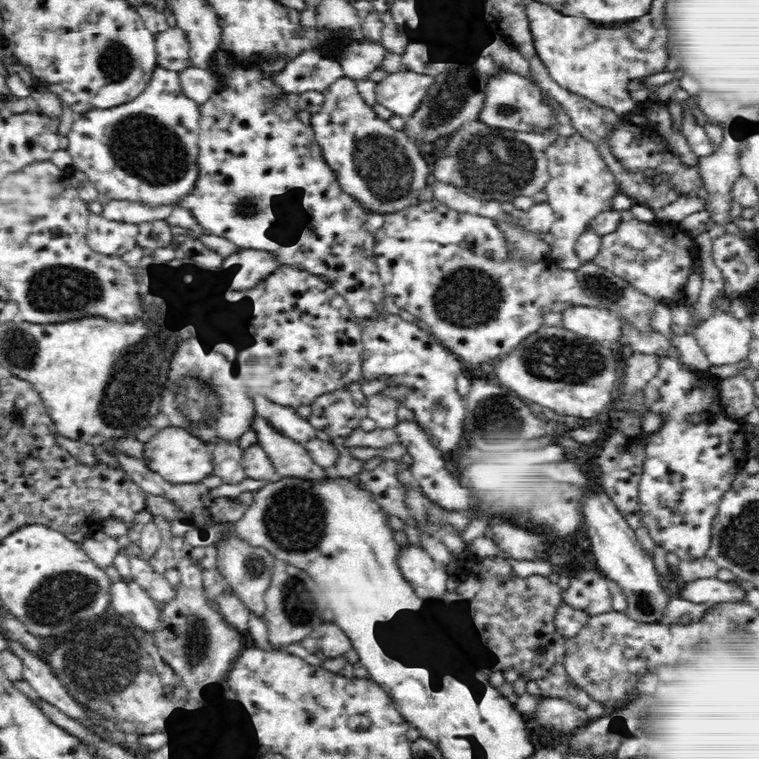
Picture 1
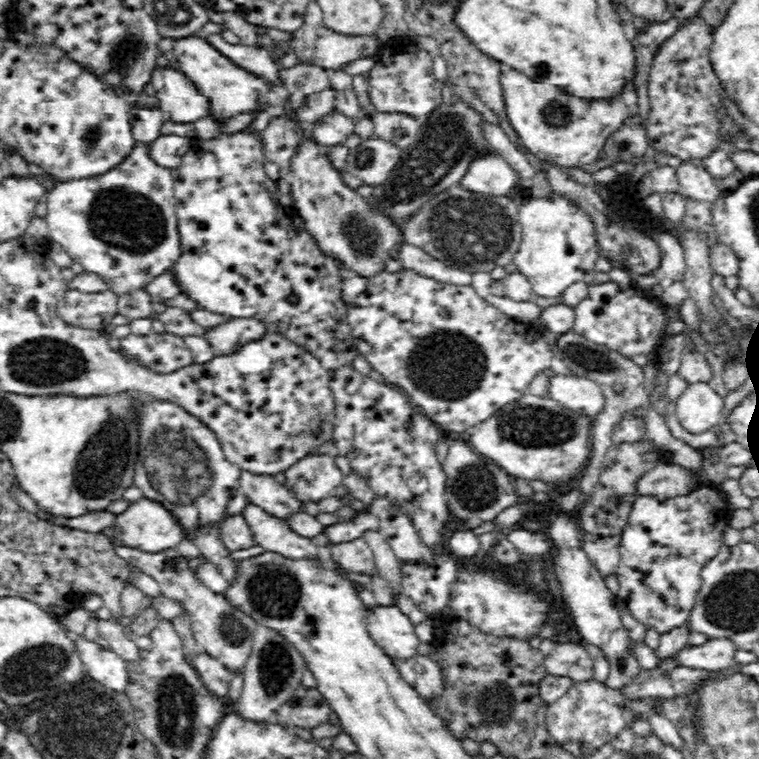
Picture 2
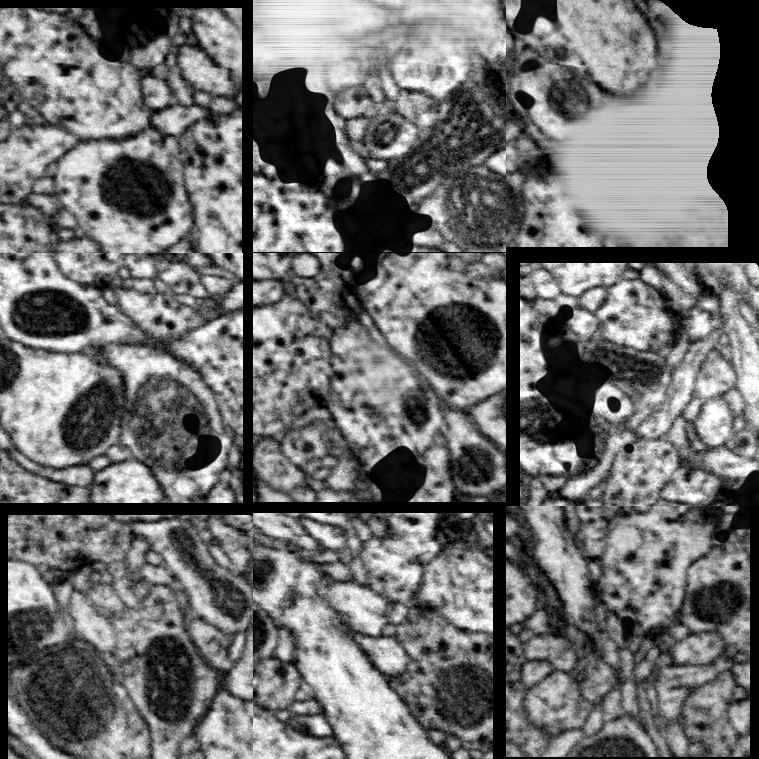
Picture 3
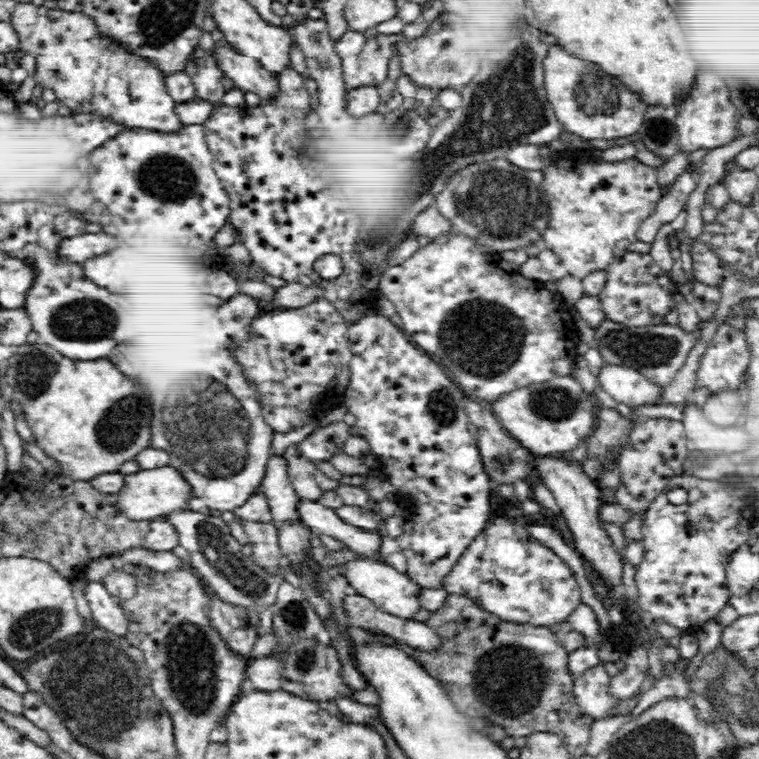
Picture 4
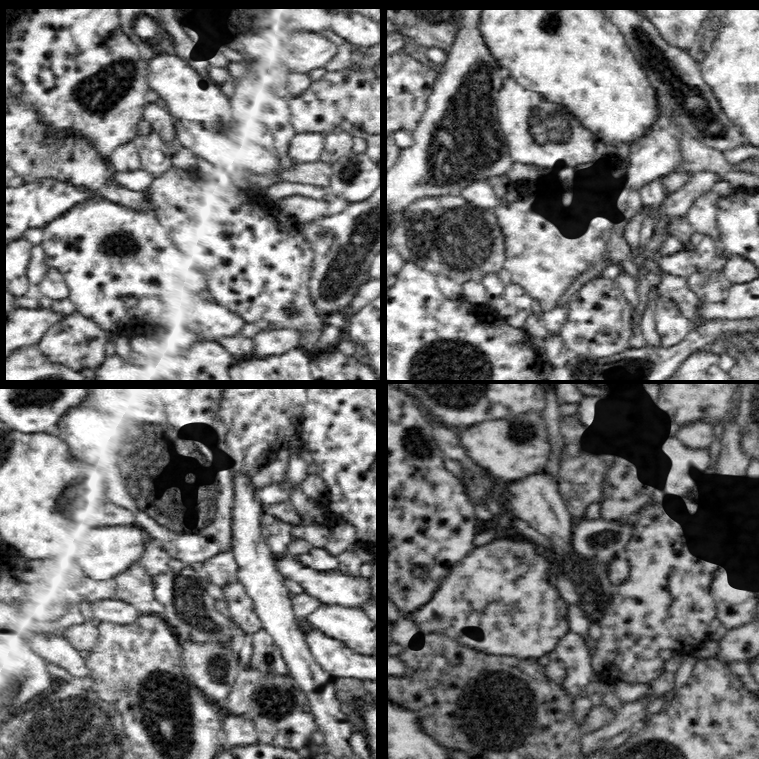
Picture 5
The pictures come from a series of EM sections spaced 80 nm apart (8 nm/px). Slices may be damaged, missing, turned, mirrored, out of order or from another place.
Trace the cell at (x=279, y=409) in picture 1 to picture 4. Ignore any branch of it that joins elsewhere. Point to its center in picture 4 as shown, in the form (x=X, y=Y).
(x=305, y=476)

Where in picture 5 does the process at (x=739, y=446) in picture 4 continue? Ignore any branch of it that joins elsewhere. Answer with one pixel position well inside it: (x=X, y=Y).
(x=680, y=467)

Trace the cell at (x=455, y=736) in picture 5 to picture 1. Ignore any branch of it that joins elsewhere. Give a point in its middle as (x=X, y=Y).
(x=516, y=615)

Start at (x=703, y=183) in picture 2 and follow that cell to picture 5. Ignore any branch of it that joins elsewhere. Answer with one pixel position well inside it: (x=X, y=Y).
(x=702, y=214)

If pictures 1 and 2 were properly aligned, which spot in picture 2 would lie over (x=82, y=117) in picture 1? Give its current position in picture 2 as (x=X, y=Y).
(x=57, y=185)

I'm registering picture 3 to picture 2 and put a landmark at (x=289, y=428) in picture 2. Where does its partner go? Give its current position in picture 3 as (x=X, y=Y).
(x=293, y=391)

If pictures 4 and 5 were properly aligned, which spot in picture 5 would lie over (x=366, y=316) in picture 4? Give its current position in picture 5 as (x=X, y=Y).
(x=331, y=357)

